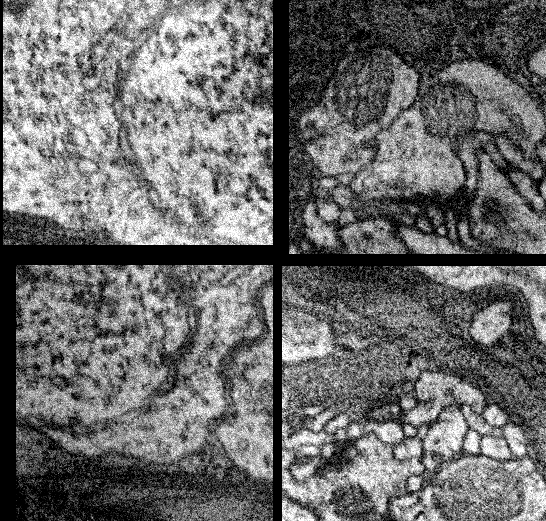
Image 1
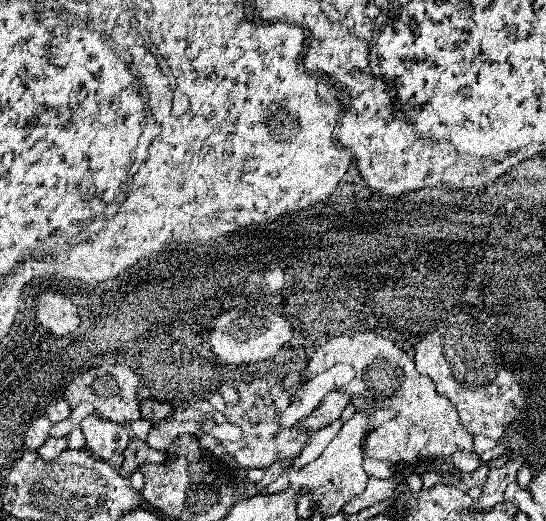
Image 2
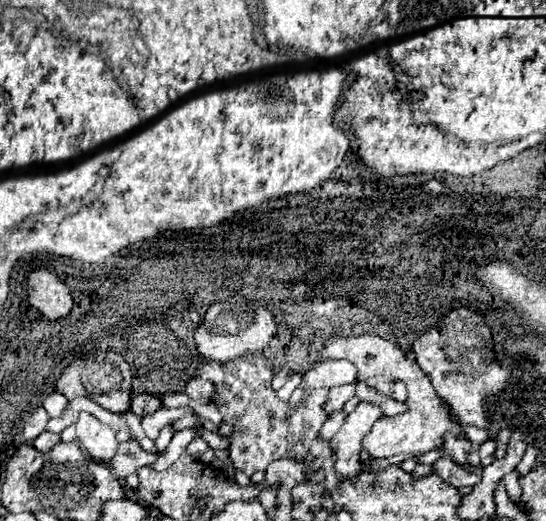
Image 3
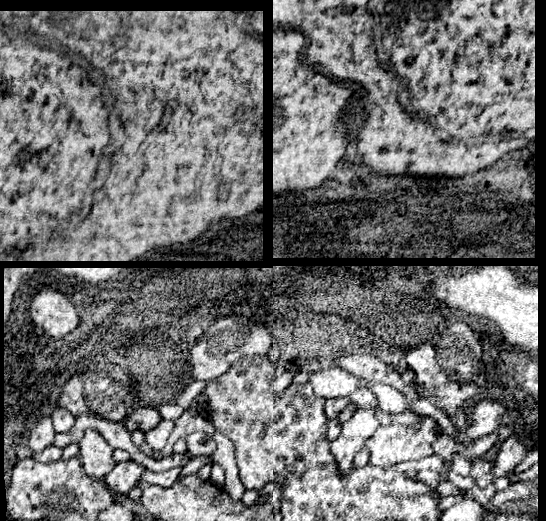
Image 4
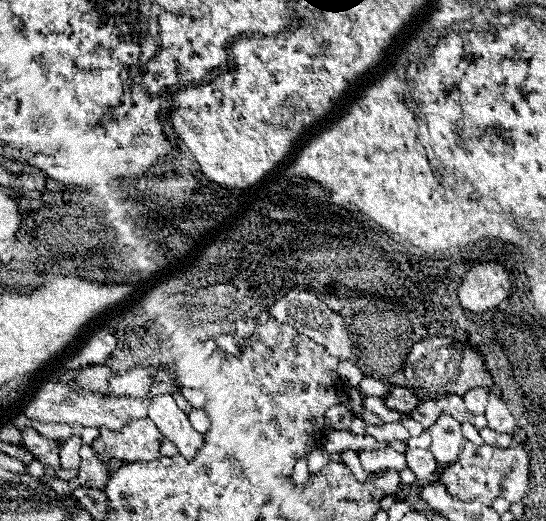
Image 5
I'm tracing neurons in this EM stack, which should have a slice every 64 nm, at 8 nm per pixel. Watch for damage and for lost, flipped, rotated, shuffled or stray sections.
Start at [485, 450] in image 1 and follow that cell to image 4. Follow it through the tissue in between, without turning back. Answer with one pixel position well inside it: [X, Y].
[52, 454]

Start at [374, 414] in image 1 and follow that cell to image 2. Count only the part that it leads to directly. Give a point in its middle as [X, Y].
[152, 411]

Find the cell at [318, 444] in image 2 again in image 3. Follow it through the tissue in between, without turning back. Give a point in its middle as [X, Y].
[329, 428]

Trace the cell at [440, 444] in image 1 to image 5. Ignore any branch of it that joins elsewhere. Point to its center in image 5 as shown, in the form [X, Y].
[447, 443]

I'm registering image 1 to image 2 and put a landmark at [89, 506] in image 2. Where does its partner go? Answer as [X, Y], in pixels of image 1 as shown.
[465, 511]

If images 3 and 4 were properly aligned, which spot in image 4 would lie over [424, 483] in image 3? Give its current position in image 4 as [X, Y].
[417, 493]

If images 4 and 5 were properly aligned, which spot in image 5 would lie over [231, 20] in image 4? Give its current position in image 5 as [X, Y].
[317, 20]

